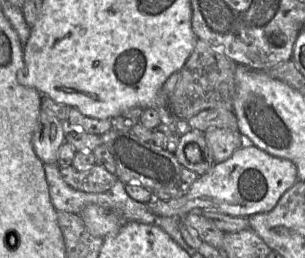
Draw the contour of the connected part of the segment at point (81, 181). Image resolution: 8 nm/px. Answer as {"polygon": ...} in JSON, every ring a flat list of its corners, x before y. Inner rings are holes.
{"polygon":[[95,164,92,168,85,171,79,171,74,166,60,167,61,175,64,181,73,189,89,192,103,193,111,189,117,176,110,173,103,166]]}

